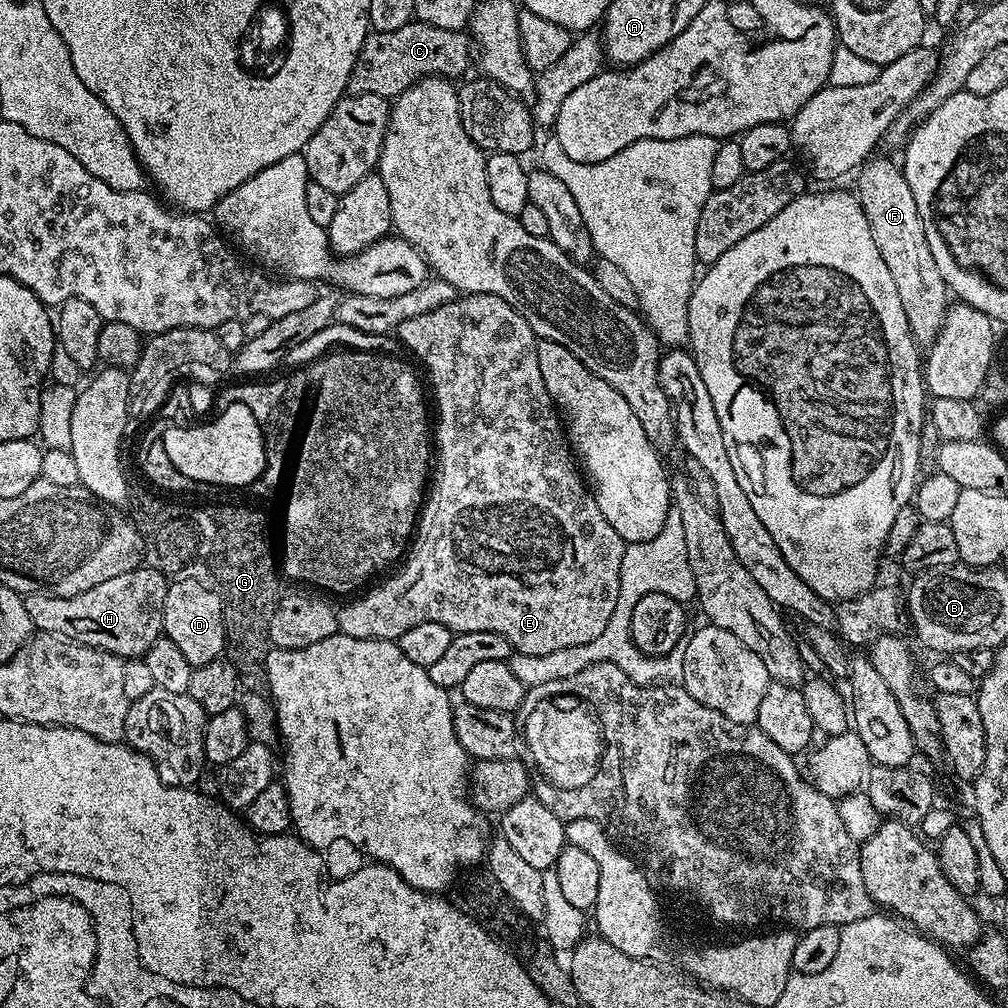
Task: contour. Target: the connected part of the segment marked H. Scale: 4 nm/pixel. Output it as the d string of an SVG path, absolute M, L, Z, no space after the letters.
M141 566L118 578L73 596L24 596L33 629L56 632L91 648L101 648L121 658L140 658L164 630L164 603L170 580L155 566Z

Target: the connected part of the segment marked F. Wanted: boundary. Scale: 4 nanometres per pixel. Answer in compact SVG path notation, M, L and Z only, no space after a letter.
M879 156L869 159L855 177L856 184L860 187L858 199L866 214L866 222L870 222L874 246L878 246L882 262L886 262L890 278L894 278L894 287L898 289L902 310L906 310L912 337L917 345L930 346L944 325L944 316L950 307L950 293L942 274L938 274L934 254L930 254L930 242L926 242L926 230L922 226L910 182L906 182L904 177L903 167L897 161L895 164L894 161Z

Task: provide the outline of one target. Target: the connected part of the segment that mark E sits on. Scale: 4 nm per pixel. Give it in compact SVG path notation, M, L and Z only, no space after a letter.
M473 292L471 294L457 295L456 299L446 302L446 306L438 306L438 310L430 310L430 314L418 314L418 318L410 318L410 322L402 322L402 326L398 329L398 337L399 336L401 342L424 363L424 368L428 371L428 380L432 383L432 392L436 395L436 408L434 404L434 471L430 476L430 487L427 489L424 497L424 502L416 521L414 535L410 540L410 547L407 549L402 563L391 575L384 578L389 578L389 580L381 579L379 581L381 584L378 585L377 588L369 587L367 591L360 594L365 594L365 596L357 595L355 598L352 598L357 598L357 600L352 600L349 604L344 604L342 606L339 605L336 614L336 626L339 635L349 636L350 638L391 640L396 642L399 641L402 634L406 634L406 630L418 626L418 622L442 622L442 626L451 628L453 633L456 634L462 632L477 632L478 630L486 630L490 634L502 634L502 638L506 638L506 642L510 642L513 649L522 654L554 654L558 650L566 650L570 646L582 646L586 642L594 642L594 638L598 638L598 634L602 634L602 630L606 630L606 622L610 622L610 614L614 614L614 606L618 603L622 554L624 553L626 545L623 538L618 534L618 530L614 530L614 526L610 526L610 522L606 522L606 518L602 518L602 510L598 510L596 497L590 491L589 485L586 483L585 477L578 467L578 460L572 451L572 445L568 442L566 429L556 411L555 404L552 403L550 394L546 390L546 382L542 382L542 370L538 370L538 346L536 345L538 337L536 331L529 326L526 322L526 318L522 318L522 314L518 314L509 304L502 302L502 298L498 298L494 294L478 294L477 292Z

